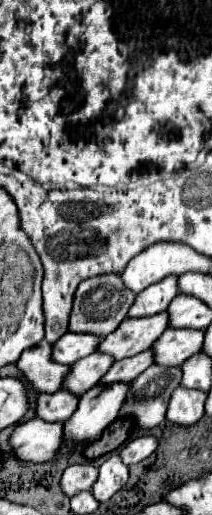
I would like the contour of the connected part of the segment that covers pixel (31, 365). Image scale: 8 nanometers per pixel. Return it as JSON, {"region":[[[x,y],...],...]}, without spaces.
{"region":[[[45,339],[35,347],[25,349],[17,361],[17,367],[23,373],[23,379],[31,385],[31,389],[43,393],[59,391],[63,377],[69,371],[67,365],[51,361],[51,343],[47,343]]]}

